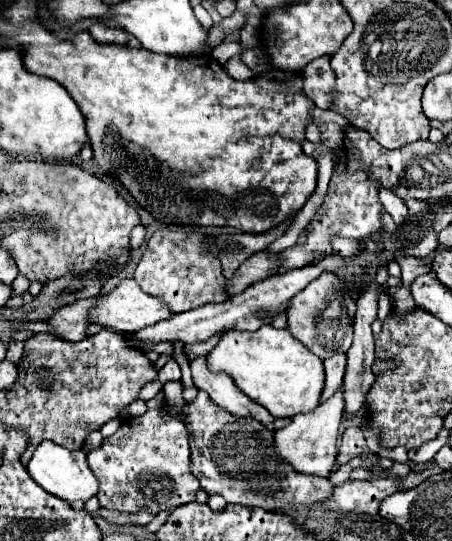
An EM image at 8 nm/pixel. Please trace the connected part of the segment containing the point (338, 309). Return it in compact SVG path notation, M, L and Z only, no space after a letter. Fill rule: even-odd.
M323 272L317 280L309 282L309 286L297 296L293 296L293 300L289 302L287 330L315 356L325 360L337 352L349 350L355 310L355 298L349 296L349 288L345 288L345 282L339 276L333 276L333 272Z

